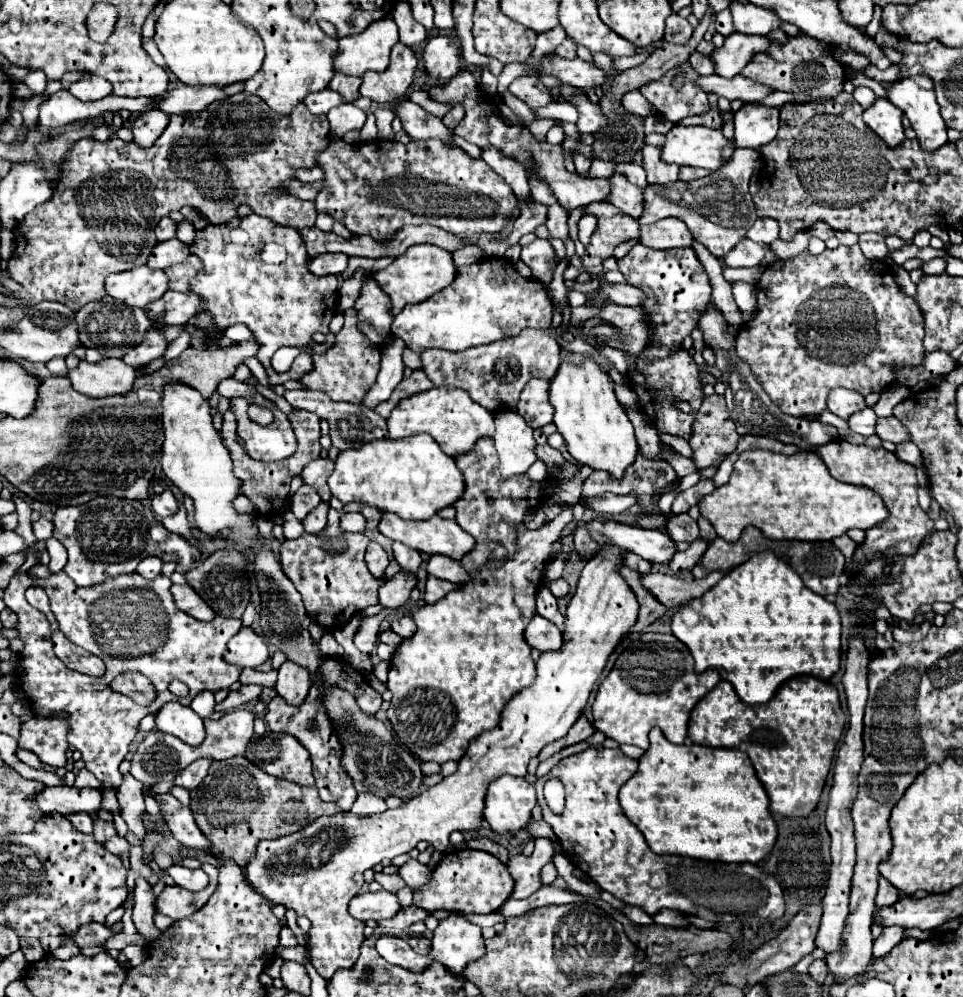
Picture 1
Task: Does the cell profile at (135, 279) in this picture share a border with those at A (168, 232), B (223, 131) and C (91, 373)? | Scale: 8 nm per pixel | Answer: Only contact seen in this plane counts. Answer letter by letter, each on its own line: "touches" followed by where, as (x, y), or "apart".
A: apart
B: touches (119, 272)
C: apart

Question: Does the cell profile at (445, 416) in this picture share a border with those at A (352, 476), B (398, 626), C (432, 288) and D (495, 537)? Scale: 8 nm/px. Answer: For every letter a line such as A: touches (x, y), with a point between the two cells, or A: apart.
A: touches (430, 436)
B: apart
C: apart
D: touches (474, 445)

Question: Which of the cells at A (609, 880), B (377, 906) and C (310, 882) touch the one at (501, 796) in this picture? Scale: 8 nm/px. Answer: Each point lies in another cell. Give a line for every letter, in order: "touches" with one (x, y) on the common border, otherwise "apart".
A: touches (535, 791)
B: apart
C: touches (493, 781)

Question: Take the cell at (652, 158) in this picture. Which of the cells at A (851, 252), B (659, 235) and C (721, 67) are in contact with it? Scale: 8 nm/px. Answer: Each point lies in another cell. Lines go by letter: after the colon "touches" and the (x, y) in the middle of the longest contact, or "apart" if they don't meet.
A: apart
B: apart
C: apart

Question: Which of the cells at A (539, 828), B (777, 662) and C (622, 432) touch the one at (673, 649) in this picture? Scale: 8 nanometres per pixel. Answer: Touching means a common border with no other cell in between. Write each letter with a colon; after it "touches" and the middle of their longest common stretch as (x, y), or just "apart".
A: apart
B: touches (693, 657)
C: apart

